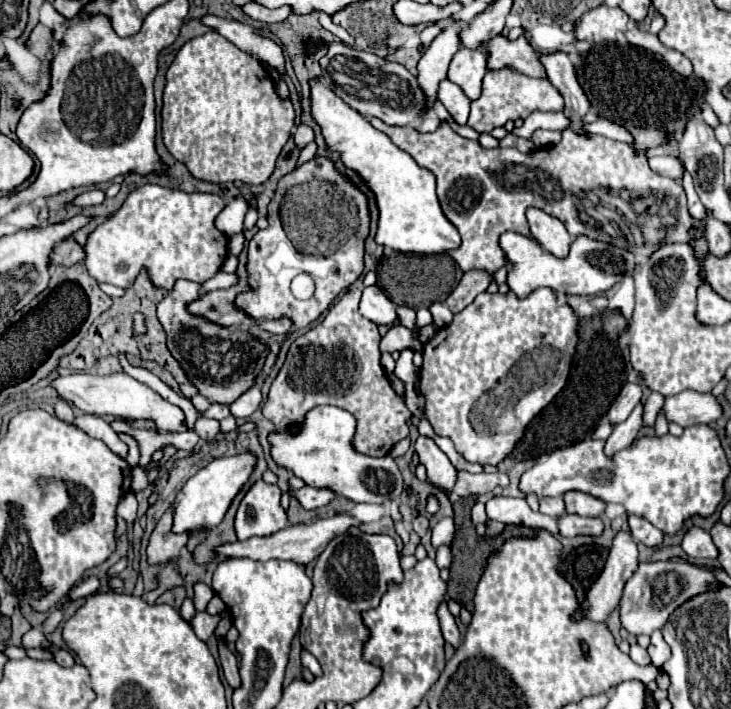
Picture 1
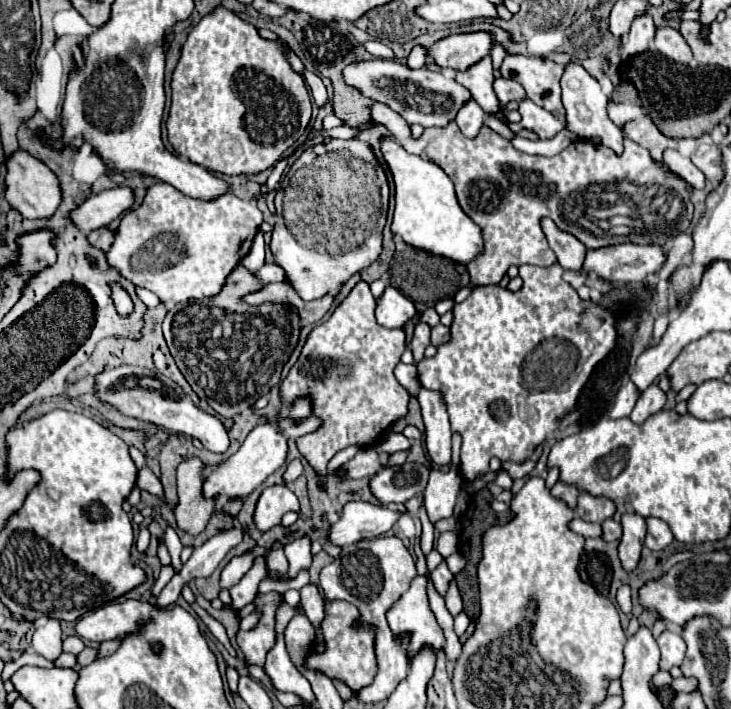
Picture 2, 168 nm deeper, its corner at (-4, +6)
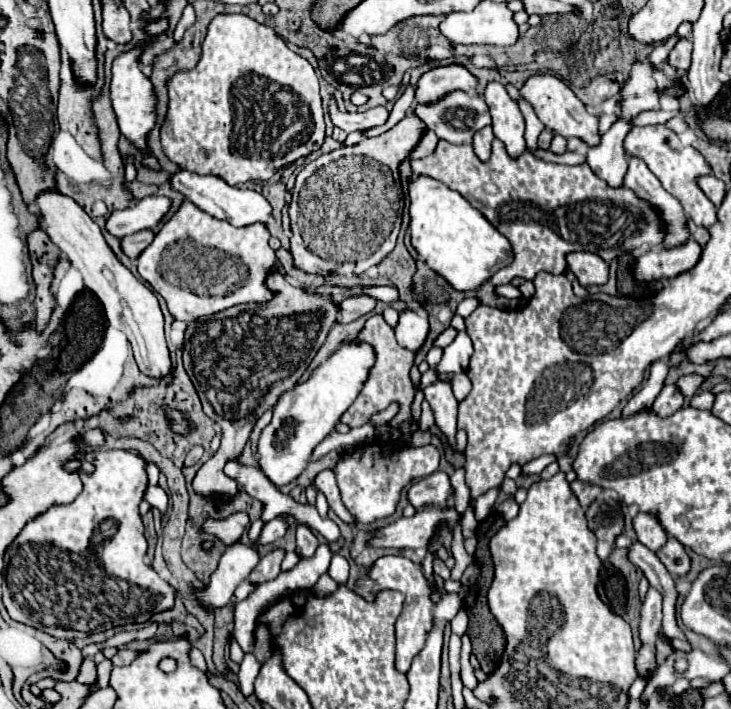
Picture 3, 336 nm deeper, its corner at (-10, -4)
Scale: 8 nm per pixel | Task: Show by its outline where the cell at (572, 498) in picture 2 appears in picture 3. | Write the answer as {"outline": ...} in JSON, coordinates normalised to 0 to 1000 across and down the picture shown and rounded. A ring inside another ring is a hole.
{"outline":[[[792,677],[781,680],[781,691],[787,694],[787,700],[792,702],[792,708],[795,708],[798,717],[803,717],[825,694],[822,685],[808,685],[806,680],[792,680]]]}

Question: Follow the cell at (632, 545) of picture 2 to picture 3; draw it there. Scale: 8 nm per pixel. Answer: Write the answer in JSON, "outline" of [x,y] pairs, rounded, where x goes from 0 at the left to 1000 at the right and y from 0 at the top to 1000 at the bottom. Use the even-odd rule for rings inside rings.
{"outline":[[[874,722],[866,733],[866,745],[869,745],[871,762],[893,779],[899,779],[912,764],[912,750],[904,742],[902,731],[896,731],[896,725]]]}

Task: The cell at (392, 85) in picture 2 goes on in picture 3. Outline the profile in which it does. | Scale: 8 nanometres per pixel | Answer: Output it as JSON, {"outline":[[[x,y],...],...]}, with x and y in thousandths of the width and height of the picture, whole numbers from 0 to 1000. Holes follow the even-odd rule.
{"outline":[[[617,130],[606,141],[587,150],[570,147],[568,158],[587,178],[587,183],[592,183],[603,197],[611,197],[617,203],[644,203],[650,183],[658,183],[661,178],[672,175],[672,161],[666,155],[666,147],[661,144],[661,135],[639,130]]]}

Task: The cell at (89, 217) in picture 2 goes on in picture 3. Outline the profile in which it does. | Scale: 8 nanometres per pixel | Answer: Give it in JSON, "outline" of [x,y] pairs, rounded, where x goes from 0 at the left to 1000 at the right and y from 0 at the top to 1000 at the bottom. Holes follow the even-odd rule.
{"outline":[[[204,276],[171,296],[157,296],[146,310],[146,324],[155,333],[176,333],[193,324],[212,322],[234,296],[234,279]]]}

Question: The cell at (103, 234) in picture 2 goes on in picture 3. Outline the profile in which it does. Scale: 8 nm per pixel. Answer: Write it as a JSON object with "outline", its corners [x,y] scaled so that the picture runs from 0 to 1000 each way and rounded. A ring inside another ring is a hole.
{"outline":[[[196,324],[196,327],[187,327],[187,330],[179,330],[179,333],[171,333],[166,339],[166,347],[168,347],[168,355],[176,361],[176,364],[187,364],[212,336],[212,327],[207,324]]]}

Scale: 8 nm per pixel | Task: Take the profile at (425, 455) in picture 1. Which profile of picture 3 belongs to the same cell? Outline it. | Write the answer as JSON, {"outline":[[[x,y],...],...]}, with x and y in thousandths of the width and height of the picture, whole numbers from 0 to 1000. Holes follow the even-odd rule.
{"outline":[[[598,536],[587,542],[581,550],[581,564],[590,570],[595,584],[595,598],[611,615],[614,626],[622,629],[622,609],[625,609],[625,564],[617,550],[614,536]]]}

